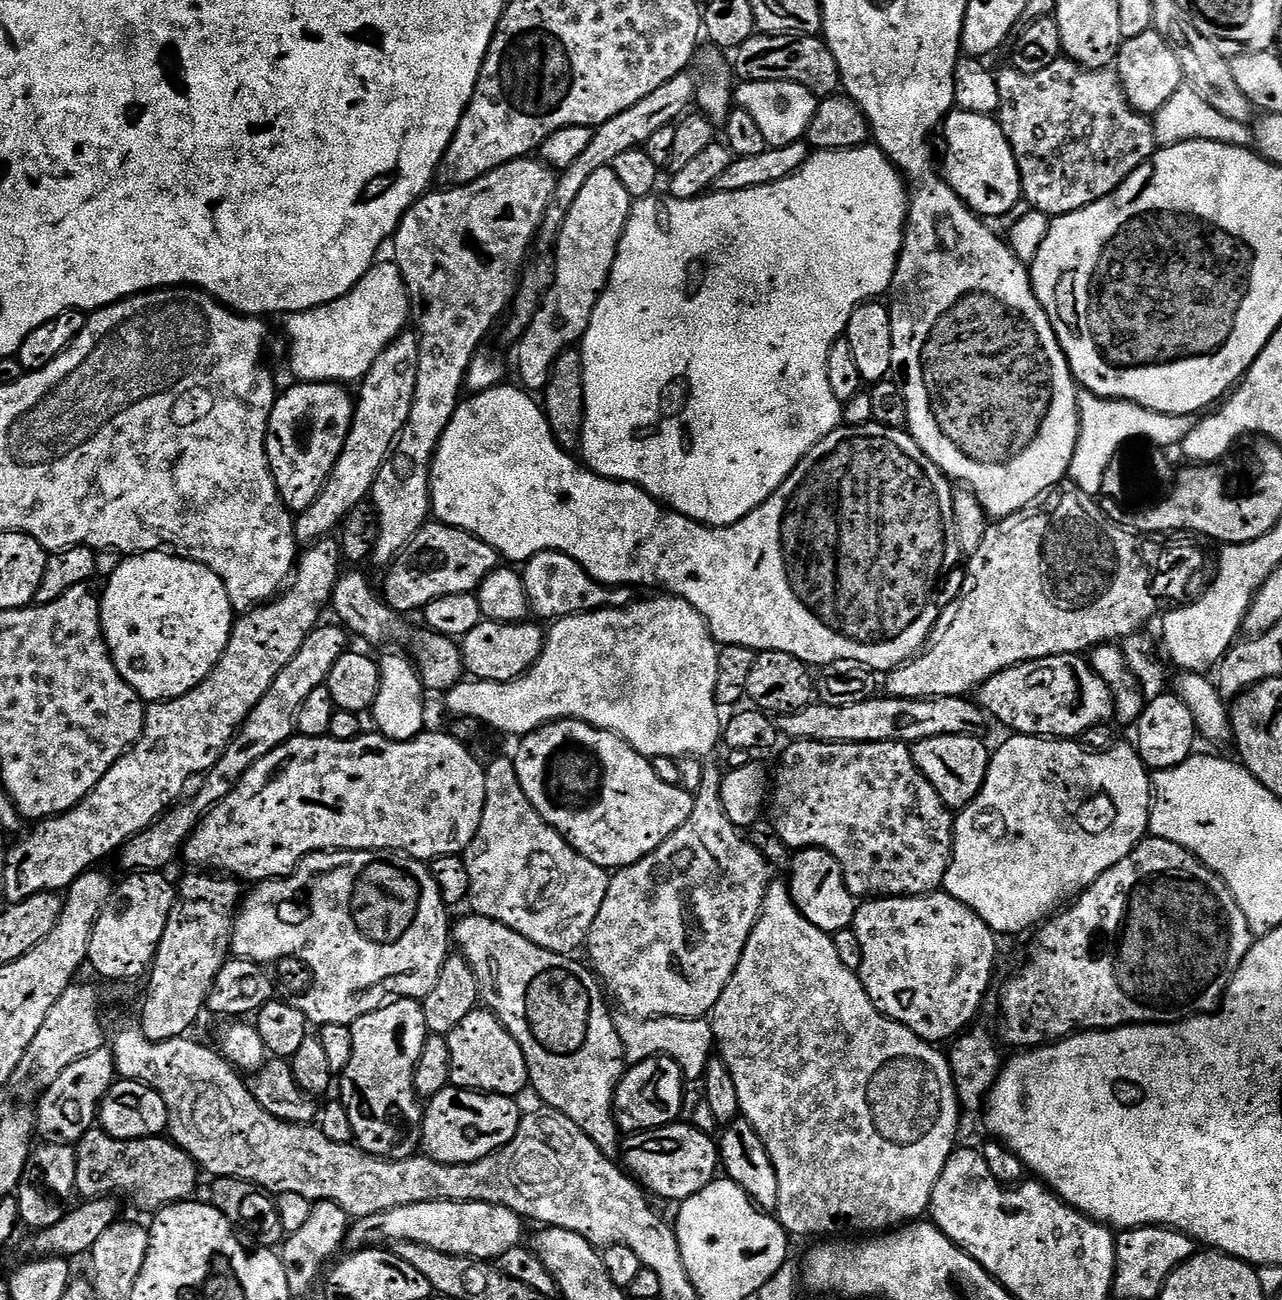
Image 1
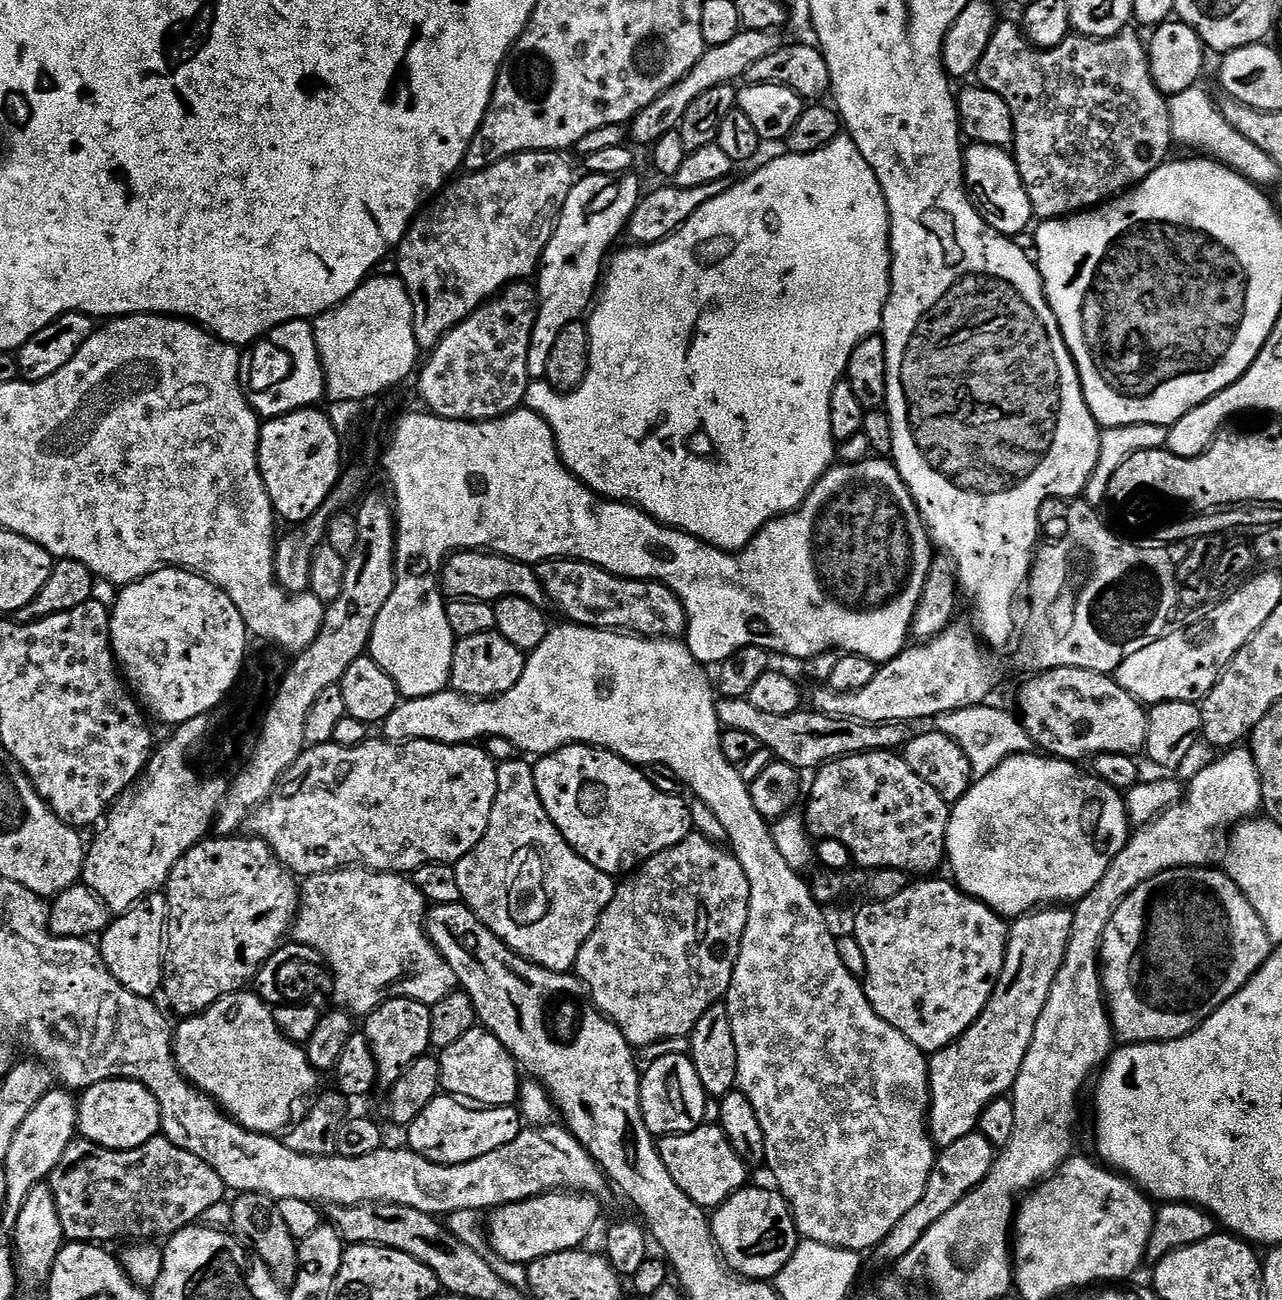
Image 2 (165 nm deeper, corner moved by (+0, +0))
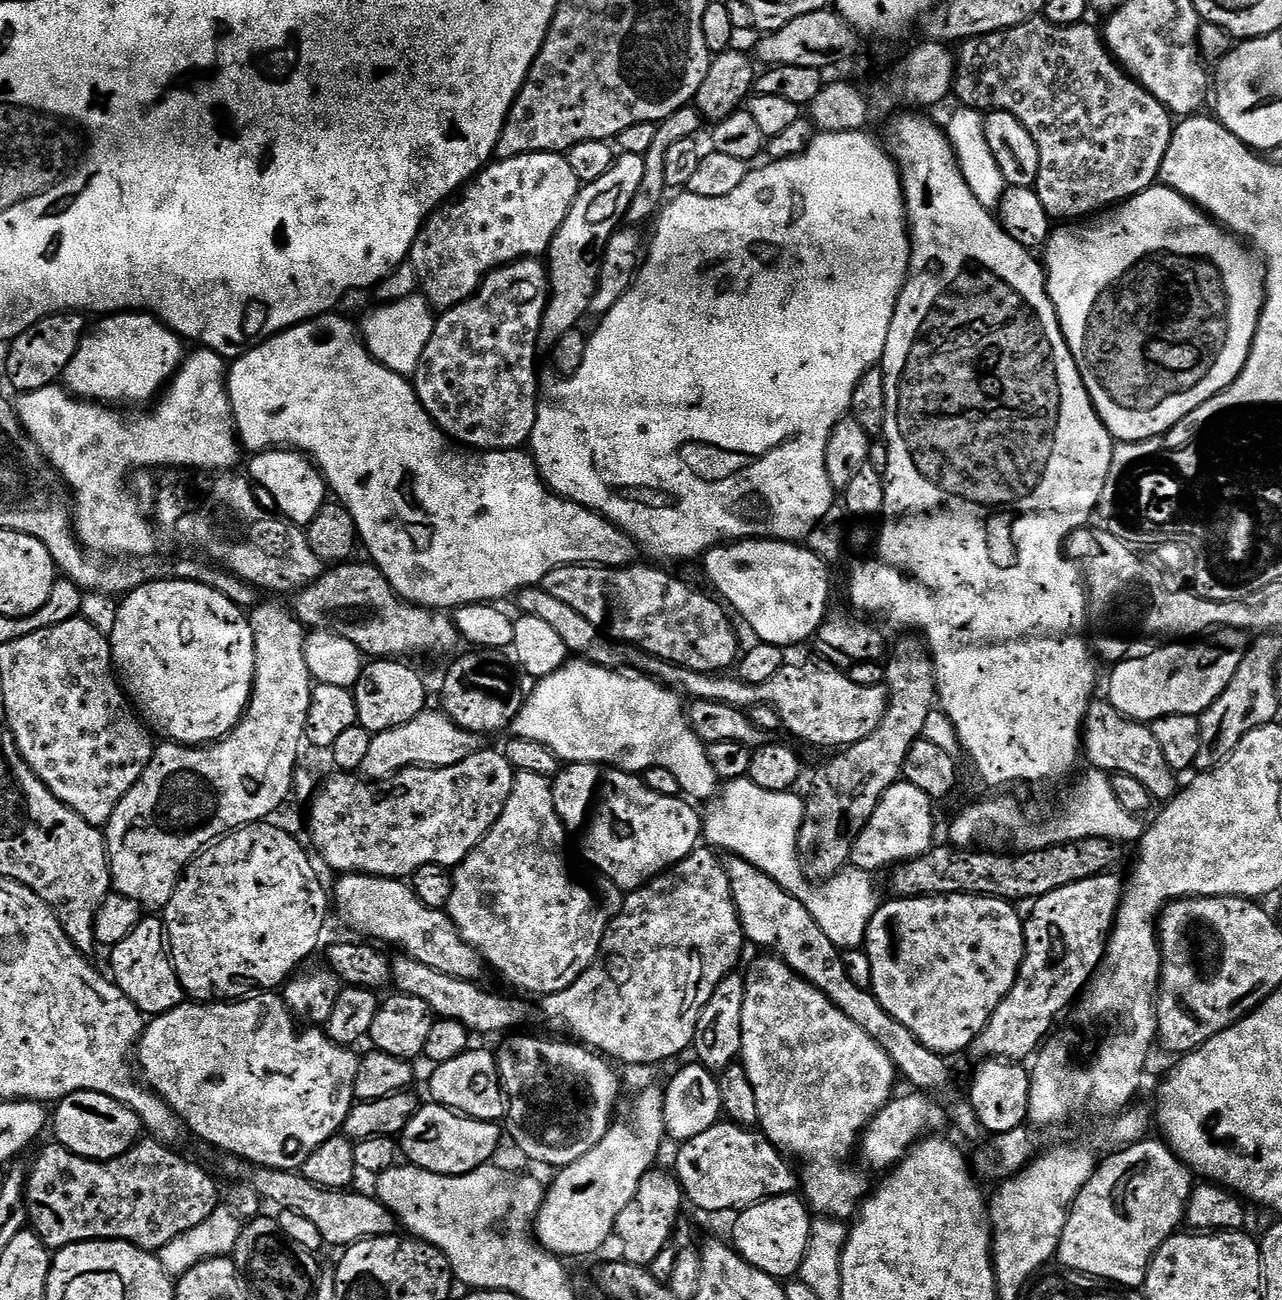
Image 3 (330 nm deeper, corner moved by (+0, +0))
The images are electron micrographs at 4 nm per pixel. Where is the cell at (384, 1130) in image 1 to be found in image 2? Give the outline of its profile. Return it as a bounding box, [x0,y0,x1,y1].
[362,998,431,1086]

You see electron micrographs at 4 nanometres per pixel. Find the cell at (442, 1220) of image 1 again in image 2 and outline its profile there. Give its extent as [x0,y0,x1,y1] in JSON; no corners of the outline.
[486,1190,600,1266]

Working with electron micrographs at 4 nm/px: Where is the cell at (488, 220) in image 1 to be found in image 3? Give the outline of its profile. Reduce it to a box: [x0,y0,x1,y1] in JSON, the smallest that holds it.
[410,152,581,310]

